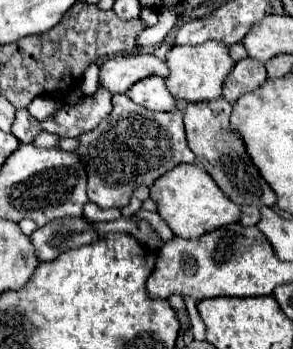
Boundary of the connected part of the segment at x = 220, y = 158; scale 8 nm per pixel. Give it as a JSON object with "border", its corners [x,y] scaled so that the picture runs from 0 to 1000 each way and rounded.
{"border":[[[754,278],[734,289],[686,289],[686,295],[638,295],[631,307],[631,381],[652,433],[672,444],[672,461],[706,484],[706,496],[734,513],[734,524],[761,542],[788,576],[809,587],[939,587],[945,564],[939,547],[918,542],[911,519],[898,519],[884,484],[870,484],[870,467],[843,444],[843,421],[809,375],[788,370],[782,335],[788,335],[795,301],[782,289],[761,289]]]}

